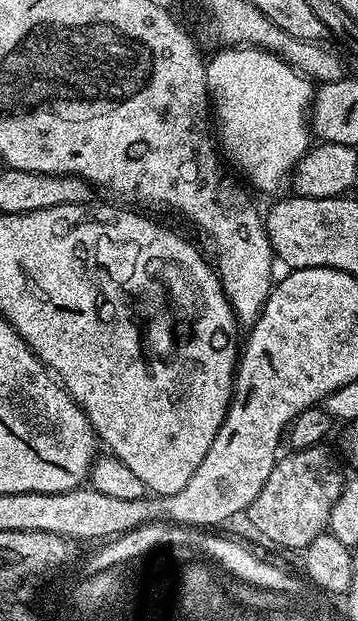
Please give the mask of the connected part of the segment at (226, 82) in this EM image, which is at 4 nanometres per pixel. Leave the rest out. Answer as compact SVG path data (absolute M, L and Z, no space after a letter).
M223 47L217 52L206 66L218 148L247 176L246 184L252 190L275 193L288 184L295 166L313 144L309 114L316 86L269 50Z

